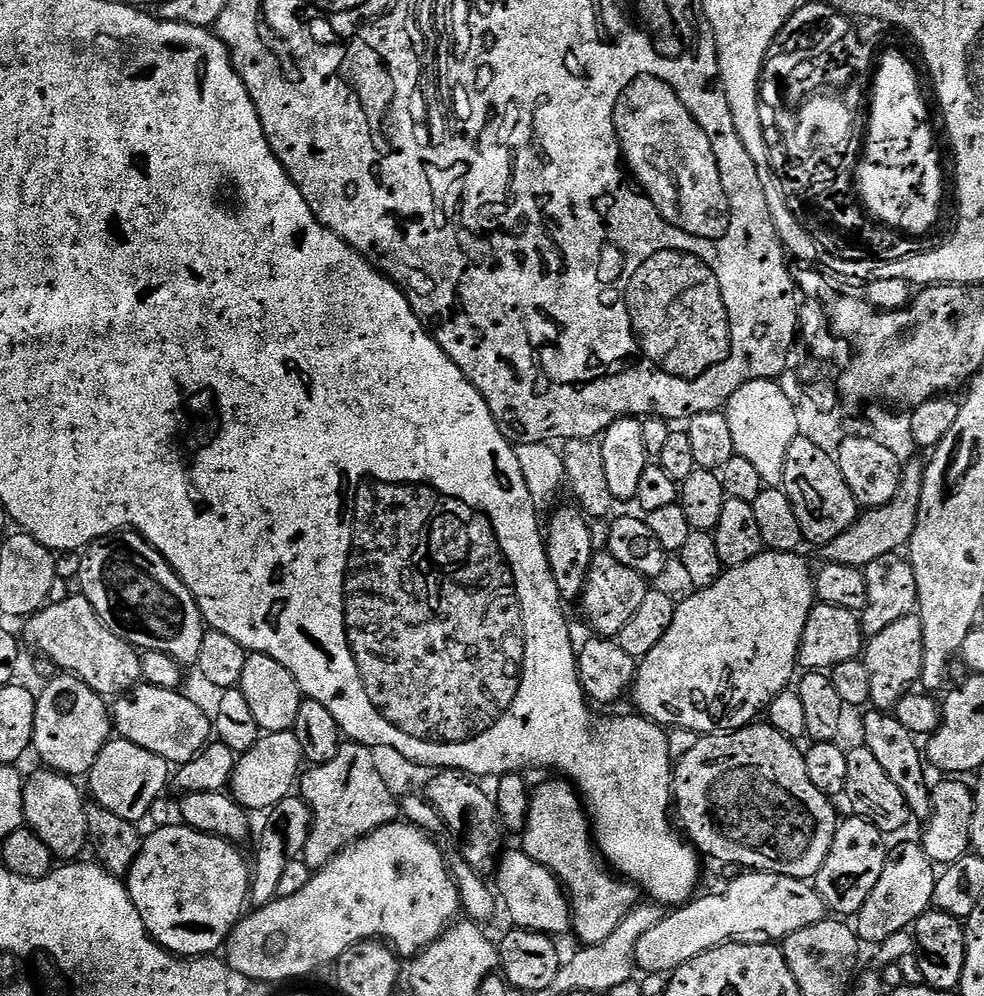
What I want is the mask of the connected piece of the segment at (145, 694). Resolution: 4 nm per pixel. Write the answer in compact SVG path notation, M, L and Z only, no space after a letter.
M141 682L123 696L115 697L110 708L115 735L134 742L134 746L142 746L142 750L150 750L150 754L158 754L169 765L190 762L213 739L213 721L208 712L204 713L182 693L175 688L162 690Z

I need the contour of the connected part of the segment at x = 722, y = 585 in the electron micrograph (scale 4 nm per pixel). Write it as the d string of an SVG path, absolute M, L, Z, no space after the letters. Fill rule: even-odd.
M767 550L760 555L750 558L750 562L742 562L742 566L724 570L712 586L697 588L692 592L693 596L682 599L676 605L674 622L670 622L670 630L666 630L662 642L650 650L644 659L639 661L636 669L636 681L633 682L630 692L630 700L636 703L635 711L639 715L656 721L661 726L684 728L697 734L715 734L718 732L733 732L739 728L746 728L757 719L756 716L767 709L768 703L780 692L789 687L788 684L798 672L798 661L800 658L800 643L802 642L802 630L806 630L806 618L810 618L812 605L817 603L816 581L814 579L814 568L800 557L799 551L794 552L769 552Z

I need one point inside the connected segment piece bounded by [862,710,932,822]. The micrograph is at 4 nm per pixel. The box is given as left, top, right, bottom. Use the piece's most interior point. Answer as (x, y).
(894, 747)

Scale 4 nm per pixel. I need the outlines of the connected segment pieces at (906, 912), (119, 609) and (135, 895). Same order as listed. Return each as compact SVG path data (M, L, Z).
M912 840L905 844L893 843L888 850L888 861L882 870L882 878L878 878L874 890L870 890L870 898L866 898L862 910L855 917L854 931L857 937L865 945L884 944L903 928L911 929L918 917L933 907L937 875L937 865L926 854L923 843L916 841L915 844Z
M121 530L114 536L103 536L89 544L81 556L78 568L79 591L88 599L90 606L94 606L98 618L102 618L110 631L133 644L137 650L170 654L170 658L182 666L195 665L206 631L204 616L182 578L178 578L169 563L145 542L143 536L131 530Z
M183 822L175 823L176 824L170 825L169 828L160 828L157 832L152 832L149 836L147 833L147 835L143 837L138 858L134 858L132 868L126 877L128 893L134 902L134 906L138 910L138 914L142 914L142 922L146 926L146 930L152 935L153 940L164 947L167 952L181 958L210 956L219 953L219 948L221 951L221 949L227 945L228 936L232 932L232 929L235 928L236 923L245 915L246 907L244 908L244 903L247 905L250 900L250 864L249 861L248 864L244 861L243 854L236 849L239 847L237 847L233 841L223 840L217 836L207 836L205 832L194 830Z

